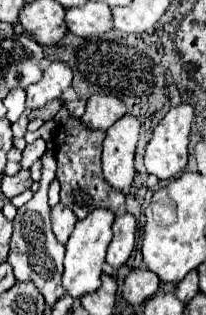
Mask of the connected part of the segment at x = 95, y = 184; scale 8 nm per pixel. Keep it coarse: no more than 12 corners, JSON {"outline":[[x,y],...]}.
{"outline":[[78,118],[54,142],[60,204],[82,220],[124,206],[100,166],[104,130]]}

